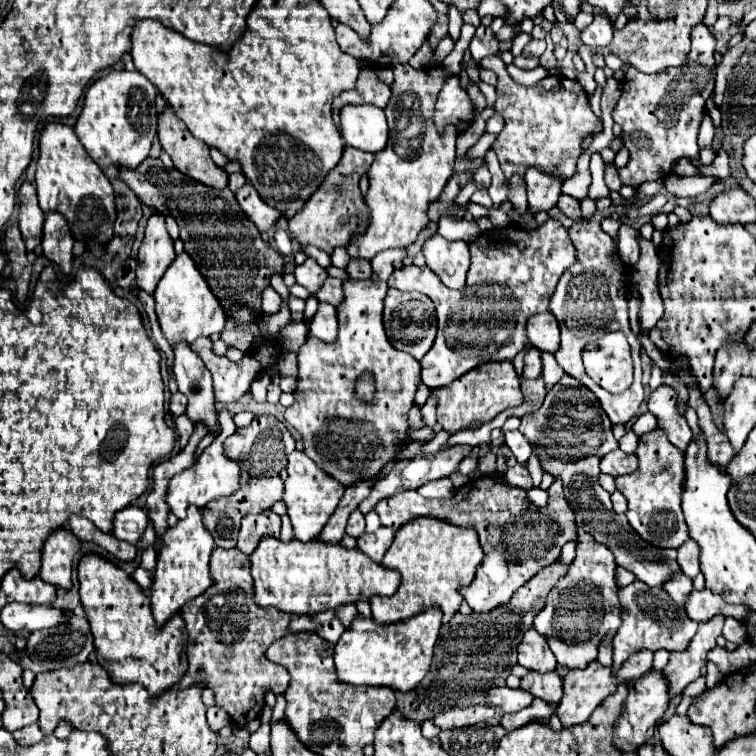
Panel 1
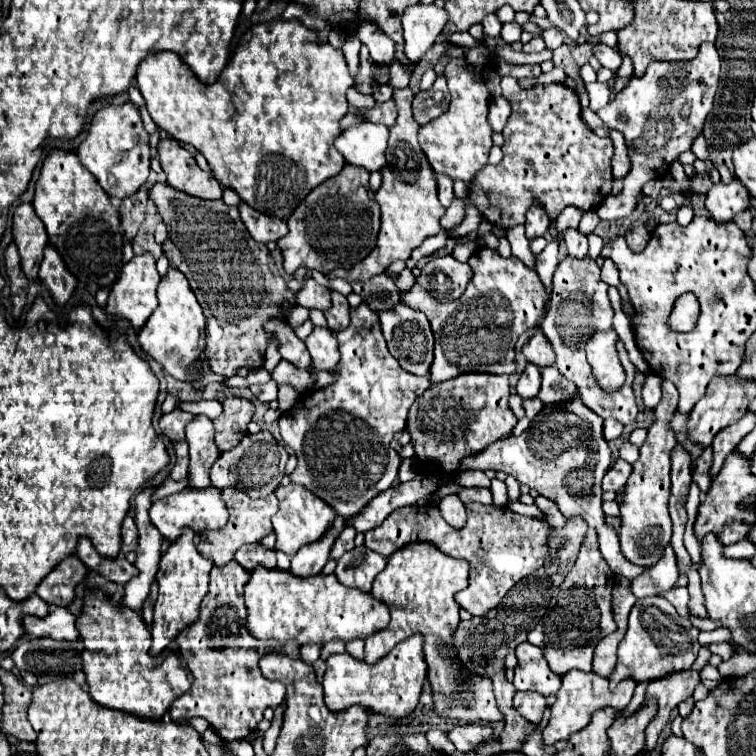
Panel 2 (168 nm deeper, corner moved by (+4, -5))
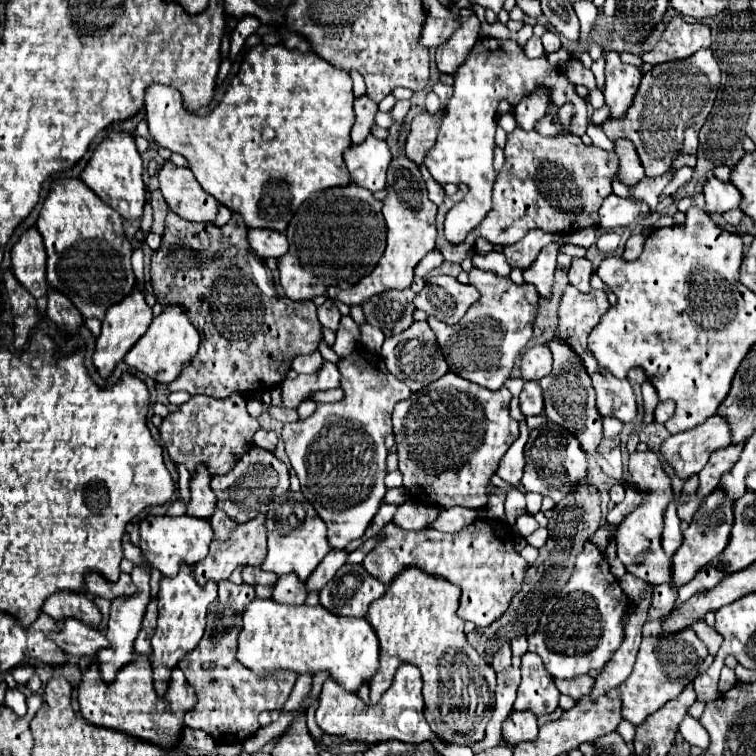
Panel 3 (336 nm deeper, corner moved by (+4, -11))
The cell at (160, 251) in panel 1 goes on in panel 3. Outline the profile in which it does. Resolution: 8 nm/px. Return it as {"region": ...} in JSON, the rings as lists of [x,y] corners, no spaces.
{"region":[[[135,289],[135,295],[131,299],[123,299],[123,303],[117,303],[115,307],[107,309],[107,315],[103,319],[103,327],[101,327],[101,335],[95,343],[95,353],[93,353],[93,365],[99,371],[99,375],[103,379],[109,379],[115,365],[119,361],[123,361],[123,357],[127,355],[127,351],[139,341],[139,337],[147,331],[149,323],[151,323],[153,315],[151,315],[151,307],[147,307],[143,295],[139,293],[139,289]]]}

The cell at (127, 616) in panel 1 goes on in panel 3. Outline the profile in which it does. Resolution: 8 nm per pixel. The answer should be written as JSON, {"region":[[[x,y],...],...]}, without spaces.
{"region":[[[139,655],[137,661],[131,661],[129,665],[125,665],[117,673],[117,679],[107,685],[99,679],[97,667],[91,665],[83,673],[83,681],[79,685],[79,703],[81,703],[81,715],[85,717],[87,723],[95,727],[123,731],[141,741],[149,741],[165,751],[171,751],[171,747],[173,749],[179,747],[181,733],[185,727],[183,717],[195,707],[197,699],[195,699],[195,691],[191,691],[187,681],[181,681],[181,685],[171,681],[167,695],[159,699],[153,689],[149,659],[145,655]]]}

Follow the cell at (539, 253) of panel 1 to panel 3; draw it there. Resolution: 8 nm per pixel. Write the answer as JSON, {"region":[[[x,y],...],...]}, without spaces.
{"region":[[[471,269],[469,283],[473,287],[479,287],[481,299],[471,305],[467,315],[459,321],[459,327],[447,327],[435,317],[429,317],[427,323],[435,331],[437,341],[443,347],[449,369],[453,373],[489,391],[497,391],[511,377],[515,357],[521,353],[521,349],[533,335],[539,293],[529,283],[519,287],[511,279],[497,277],[495,273],[481,269]]]}

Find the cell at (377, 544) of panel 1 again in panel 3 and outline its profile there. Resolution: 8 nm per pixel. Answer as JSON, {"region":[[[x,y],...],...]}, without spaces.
{"region":[[[343,565],[321,589],[319,605],[337,617],[365,617],[369,605],[385,595],[383,583],[371,579],[363,565]]]}

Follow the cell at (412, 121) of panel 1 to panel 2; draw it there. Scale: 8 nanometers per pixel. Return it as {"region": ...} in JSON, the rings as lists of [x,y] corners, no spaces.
{"region":[[[411,87],[393,91],[393,101],[397,103],[399,115],[395,125],[391,127],[389,147],[385,151],[387,165],[381,169],[383,185],[375,193],[375,199],[381,207],[381,229],[377,235],[375,249],[363,261],[355,263],[351,269],[341,269],[339,273],[335,273],[337,277],[347,279],[349,283],[357,279],[365,281],[367,277],[383,273],[391,261],[397,261],[397,259],[407,261],[415,247],[419,247],[429,235],[437,235],[441,231],[439,219],[445,215],[445,207],[439,203],[439,197],[437,197],[435,171],[431,169],[417,139],[419,123],[413,119],[413,111],[411,111],[413,97],[415,95]]]}

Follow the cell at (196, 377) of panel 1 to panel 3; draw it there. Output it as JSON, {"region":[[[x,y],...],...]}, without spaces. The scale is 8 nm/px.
{"region":[[[199,467],[197,475],[191,479],[191,501],[187,505],[187,515],[199,519],[211,519],[215,513],[217,497],[209,487],[211,477],[207,475],[207,467]]]}

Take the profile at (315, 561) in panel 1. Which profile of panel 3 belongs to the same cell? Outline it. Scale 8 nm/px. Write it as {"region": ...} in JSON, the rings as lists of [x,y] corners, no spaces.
{"region":[[[253,599],[243,615],[237,661],[261,679],[281,669],[297,675],[327,671],[345,693],[357,693],[379,669],[379,641],[365,619],[339,619],[319,605],[283,607],[273,599]]]}

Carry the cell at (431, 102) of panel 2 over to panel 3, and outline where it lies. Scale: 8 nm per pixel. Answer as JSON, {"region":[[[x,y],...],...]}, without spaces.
{"region":[[[423,111],[411,121],[411,131],[405,143],[405,157],[413,161],[417,167],[423,165],[425,153],[435,145],[441,117],[443,117],[443,111],[437,115],[429,115],[427,111]]]}

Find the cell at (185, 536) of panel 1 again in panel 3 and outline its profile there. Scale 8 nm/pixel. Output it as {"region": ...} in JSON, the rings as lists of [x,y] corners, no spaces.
{"region":[[[181,567],[179,575],[173,579],[161,579],[161,589],[157,595],[159,619],[157,619],[157,629],[153,633],[153,657],[151,657],[155,691],[159,697],[163,697],[167,693],[171,671],[201,641],[203,631],[205,631],[207,607],[215,599],[217,599],[217,585],[215,583],[207,583],[207,587],[195,585],[195,579],[193,579],[189,567]]]}

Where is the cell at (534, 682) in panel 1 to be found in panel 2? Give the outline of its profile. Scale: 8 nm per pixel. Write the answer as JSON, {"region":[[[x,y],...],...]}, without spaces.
{"region":[[[517,691],[513,697],[513,705],[529,723],[539,723],[547,709],[547,697],[543,697],[541,693]]]}

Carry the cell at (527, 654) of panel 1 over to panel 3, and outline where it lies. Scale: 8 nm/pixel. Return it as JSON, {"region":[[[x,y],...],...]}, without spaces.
{"region":[[[531,653],[523,655],[521,677],[523,681],[519,685],[519,693],[513,709],[531,711],[537,717],[553,713],[557,709],[557,701],[561,693],[557,691],[551,675],[543,671],[543,663],[539,663],[539,655],[531,655]]]}

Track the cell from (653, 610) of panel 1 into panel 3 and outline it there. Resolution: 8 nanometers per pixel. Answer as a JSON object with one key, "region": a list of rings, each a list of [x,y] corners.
{"region":[[[661,619],[649,621],[647,627],[643,627],[643,643],[633,667],[633,673],[629,675],[627,683],[623,687],[611,689],[609,697],[619,697],[623,701],[621,715],[635,727],[641,725],[651,713],[655,713],[659,707],[663,707],[669,699],[675,699],[695,677],[697,677],[697,663],[701,663],[707,657],[707,647],[701,643],[701,639],[695,635],[693,629],[681,631],[679,635],[661,635]]]}

